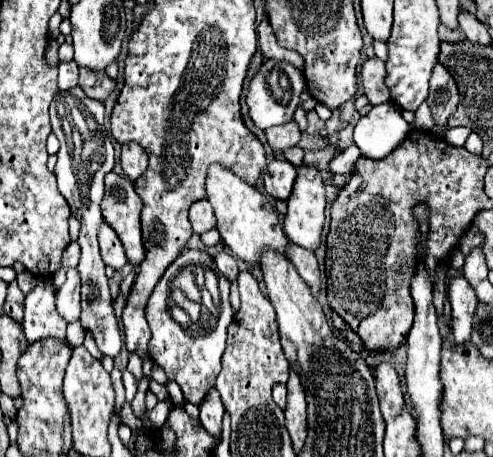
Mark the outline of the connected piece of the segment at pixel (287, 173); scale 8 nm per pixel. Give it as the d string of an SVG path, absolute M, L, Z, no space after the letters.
M273 159L273 161L267 165L265 175L263 175L267 195L285 201L285 199L289 197L291 189L293 189L295 177L297 177L297 167L293 167L293 165L291 165L289 161L285 161L285 159Z

